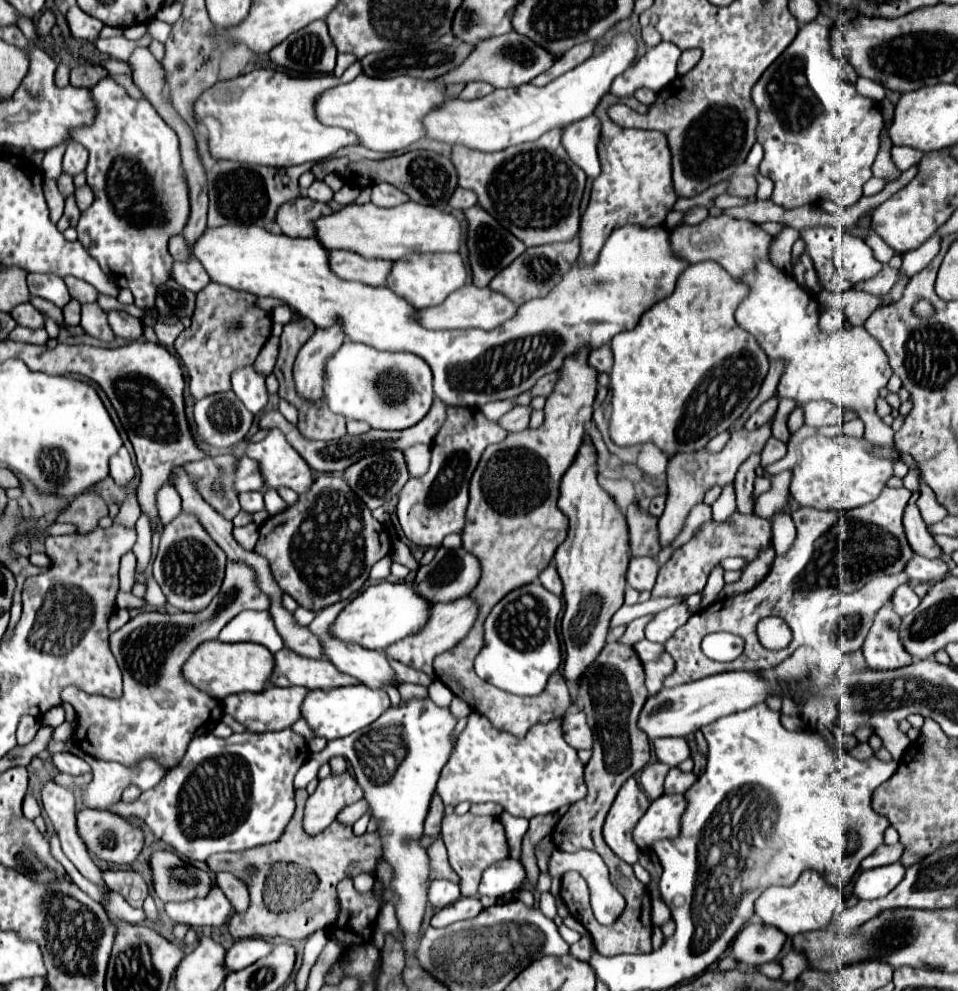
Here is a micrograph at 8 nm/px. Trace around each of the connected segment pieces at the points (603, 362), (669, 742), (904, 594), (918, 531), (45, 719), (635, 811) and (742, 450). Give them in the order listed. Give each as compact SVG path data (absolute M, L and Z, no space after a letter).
M601 347L601 351L593 351L593 355L589 355L589 365L593 365L599 373L609 373L613 367L611 347Z
M655 739L653 747L657 759L671 767L677 767L689 757L689 745L685 739Z
M901 585L895 595L893 595L893 609L897 611L897 615L909 615L911 611L915 611L919 605L919 597L915 595L915 591L911 589L911 585Z
M907 505L905 507L905 515L903 515L903 527L905 527L905 535L909 539L911 549L917 555L925 555L925 557L941 557L941 547L933 541L925 521L919 515L917 505Z
M61 705L49 709L49 711L41 717L41 725L47 725L47 727L57 727L57 725L61 725L63 721L65 721L65 711L63 711Z
M629 777L607 813L603 837L613 853L627 863L639 861L639 847L633 843L633 827L637 825L637 819L645 815L647 807L649 801L645 793L639 789L635 777Z
M771 423L763 425L757 431L737 429L737 431L731 433L731 439L727 441L727 445L719 453L711 453L707 449L701 449L701 451L697 451L693 455L673 455L669 459L669 465L667 465L667 485L669 485L667 505L665 505L663 515L659 517L659 535L661 535L661 545L663 547L669 545L669 541L673 541L681 533L685 517L689 515L689 511L691 511L693 505L697 505L699 501L703 501L705 491L709 487L713 487L713 485L723 487L727 483L733 483L739 465L751 453L761 453L765 441L769 439L769 435L772 435Z

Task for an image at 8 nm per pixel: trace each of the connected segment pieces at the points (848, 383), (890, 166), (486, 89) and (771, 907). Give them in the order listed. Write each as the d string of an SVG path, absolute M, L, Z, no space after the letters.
M759 261L757 271L743 277L751 293L737 309L737 323L749 331L769 359L787 361L785 373L777 385L777 399L793 399L797 403L829 401L837 407L853 409L865 423L865 439L879 445L893 445L893 429L887 427L875 413L879 389L893 375L887 355L881 351L865 327L839 329L833 335L817 333L817 297L803 291L791 275L785 275L769 261Z
M892 122L885 126L880 134L880 149L871 167L874 177L886 179L888 182L896 180L901 175L901 171L897 169L891 158L893 144L888 136L891 124Z
M467 83L467 87L459 93L459 99L479 99L479 97L485 97L493 93L493 87L489 83Z
M805 871L795 885L789 887L769 887L757 903L755 903L755 915L761 917L763 923L775 925L785 935L793 937L799 933L823 929L831 923L835 911L841 907L841 893L829 885L817 871Z

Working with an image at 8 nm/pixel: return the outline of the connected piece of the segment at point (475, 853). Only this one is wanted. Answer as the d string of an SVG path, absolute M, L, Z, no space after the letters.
M473 813L465 815L449 815L441 821L441 839L449 853L449 863L455 869L455 873L461 877L461 893L463 895L477 895L477 887L481 881L481 873L485 867L507 859L509 857L509 845L505 839L503 825L499 817L481 817Z

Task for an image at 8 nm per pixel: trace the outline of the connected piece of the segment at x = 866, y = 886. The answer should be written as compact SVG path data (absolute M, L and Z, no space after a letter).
M889 863L885 867L875 867L869 871L861 871L857 883L855 883L855 895L859 899L877 899L885 897L905 875L905 865L899 863Z

